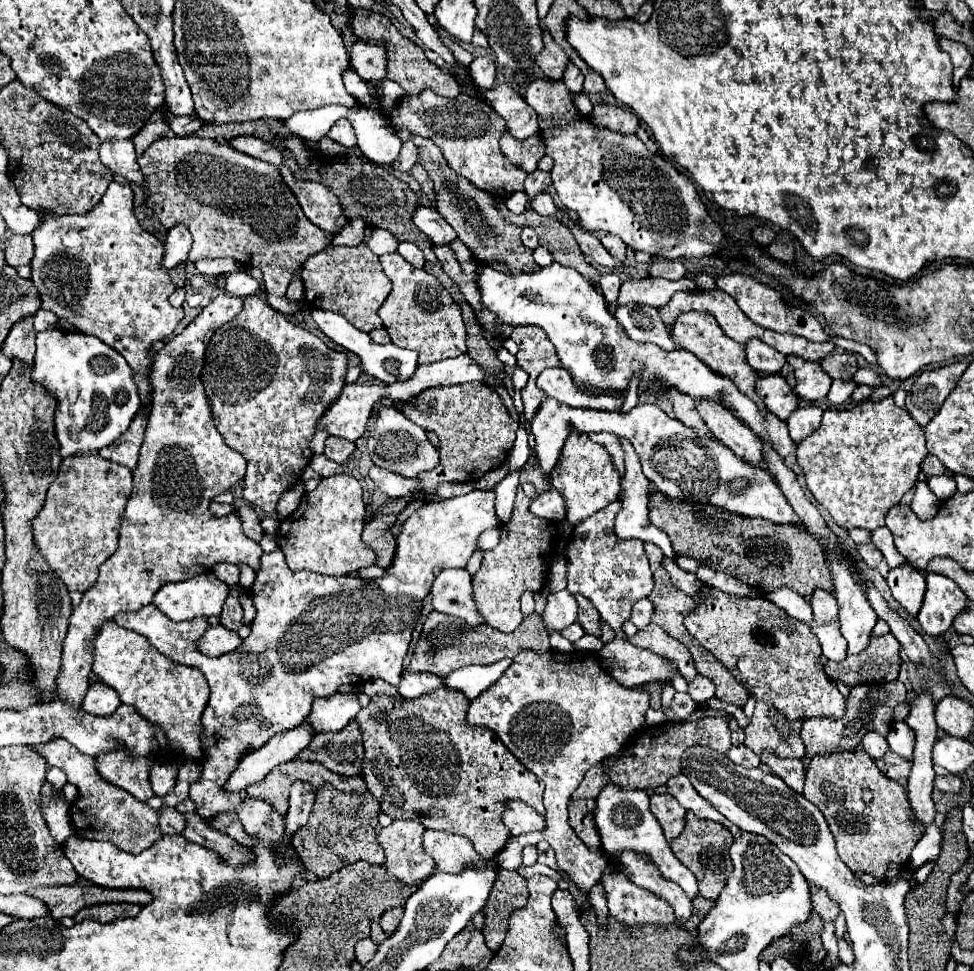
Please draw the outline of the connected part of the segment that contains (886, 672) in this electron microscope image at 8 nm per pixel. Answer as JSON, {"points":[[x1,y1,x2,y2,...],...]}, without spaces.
{"points":[[894,635,872,637,870,645,858,653,848,655,840,663,828,663,826,675,830,679,840,679,844,685,852,687,858,683,872,681,896,681,900,671,900,645]]}

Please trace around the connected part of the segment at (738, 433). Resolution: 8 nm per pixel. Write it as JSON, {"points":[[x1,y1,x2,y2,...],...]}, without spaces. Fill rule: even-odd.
{"points":[[698,401,696,407,704,423,720,443,728,445,740,459,744,459,752,467,766,469,766,463,762,459,762,441,746,425,742,425,742,421,738,421,732,413,726,413,726,409,710,405,710,401]]}

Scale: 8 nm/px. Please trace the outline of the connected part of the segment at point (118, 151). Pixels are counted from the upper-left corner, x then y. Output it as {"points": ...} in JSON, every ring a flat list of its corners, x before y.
{"points":[[106,139,100,143,98,155,102,165,108,167,114,175,120,175,136,185,142,185,142,173,138,173,136,153,130,139,124,139,124,141]]}

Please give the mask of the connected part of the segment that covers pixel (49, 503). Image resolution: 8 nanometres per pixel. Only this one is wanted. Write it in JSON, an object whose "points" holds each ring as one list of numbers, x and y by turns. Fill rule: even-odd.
{"points":[[98,453,62,461,60,473,46,493,46,503,34,519,34,543,68,591,90,589,98,579,100,565,116,551,124,505,130,497,130,473]]}

